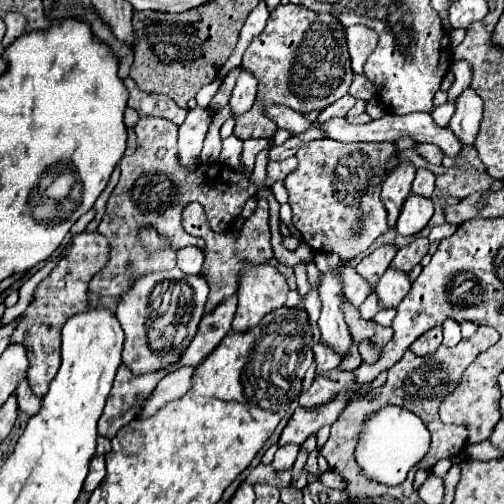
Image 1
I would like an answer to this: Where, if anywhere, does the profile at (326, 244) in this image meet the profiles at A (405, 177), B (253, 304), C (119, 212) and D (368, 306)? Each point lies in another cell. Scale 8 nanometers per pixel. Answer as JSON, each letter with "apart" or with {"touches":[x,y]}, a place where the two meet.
{"A":{"touches":[382,203]},"B":"apart","C":{"touches":[294,170]},"D":"apart"}

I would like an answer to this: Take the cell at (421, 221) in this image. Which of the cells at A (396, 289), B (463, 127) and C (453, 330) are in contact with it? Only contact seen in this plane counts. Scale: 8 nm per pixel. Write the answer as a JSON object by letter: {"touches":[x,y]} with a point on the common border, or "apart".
{"A":"apart","B":"apart","C":"apart"}

